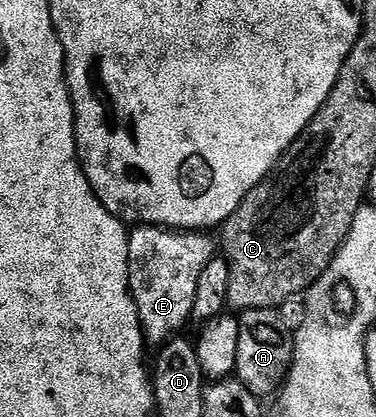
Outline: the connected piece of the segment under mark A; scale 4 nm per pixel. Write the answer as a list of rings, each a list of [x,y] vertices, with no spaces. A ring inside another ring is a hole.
[[[245,309],[239,314],[238,363],[234,377],[257,399],[279,394],[292,367],[294,333],[291,328],[288,330],[280,315],[275,309]]]

